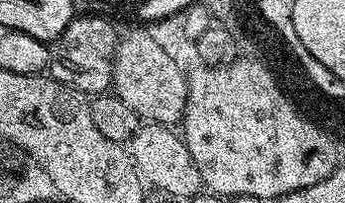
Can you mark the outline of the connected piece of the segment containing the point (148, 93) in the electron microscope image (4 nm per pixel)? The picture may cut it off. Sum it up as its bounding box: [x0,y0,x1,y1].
[113,34,187,127]

